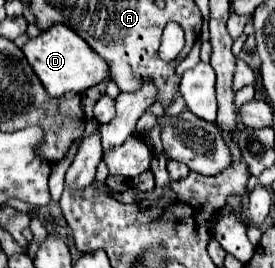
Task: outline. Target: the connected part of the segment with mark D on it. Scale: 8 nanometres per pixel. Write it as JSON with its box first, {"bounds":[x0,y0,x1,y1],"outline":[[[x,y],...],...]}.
{"bounds":[22,24,110,98],"outline":[[[56,24],[50,30],[44,30],[40,36],[26,42],[22,48],[30,66],[34,68],[36,76],[42,80],[46,92],[52,98],[60,98],[66,92],[84,92],[90,86],[100,84],[102,80],[110,78],[110,68],[104,58],[100,58],[74,30],[64,24]]]}

